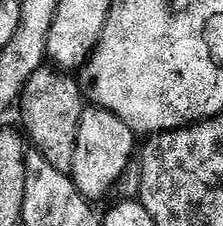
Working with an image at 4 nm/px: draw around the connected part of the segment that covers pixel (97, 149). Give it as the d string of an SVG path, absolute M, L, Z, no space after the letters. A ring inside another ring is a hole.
M99 108L85 109L80 127L78 128L78 140L76 141L76 151L74 152L74 164L70 171L70 177L76 186L79 187L80 193L89 200L104 198L116 186L116 181L123 176L128 170L128 165L133 165L134 159L138 154L138 142L136 146L137 131L132 130L114 112L101 110Z

